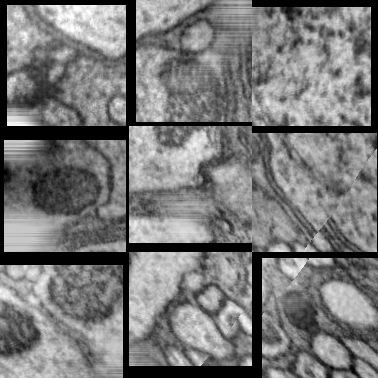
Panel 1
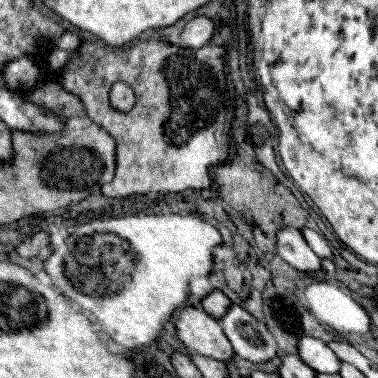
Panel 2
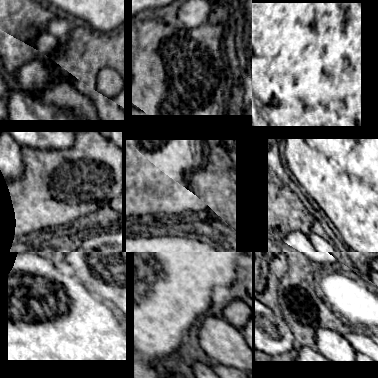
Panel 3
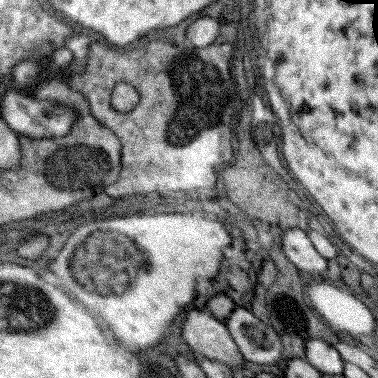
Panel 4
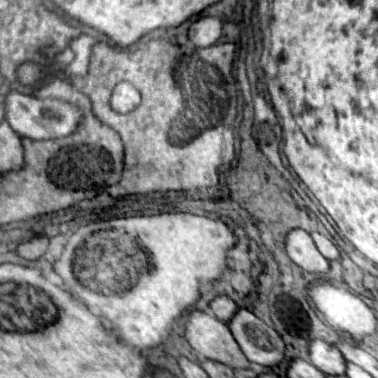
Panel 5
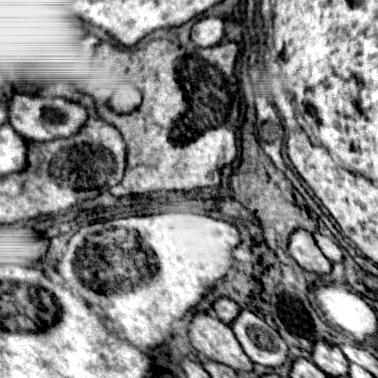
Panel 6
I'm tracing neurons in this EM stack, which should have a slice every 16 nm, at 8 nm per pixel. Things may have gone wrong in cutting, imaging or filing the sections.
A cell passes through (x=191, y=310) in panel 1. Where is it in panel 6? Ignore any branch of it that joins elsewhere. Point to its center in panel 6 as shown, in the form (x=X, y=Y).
(x=213, y=339)

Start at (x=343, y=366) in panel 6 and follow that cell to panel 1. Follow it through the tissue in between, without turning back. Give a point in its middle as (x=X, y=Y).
(x=329, y=350)

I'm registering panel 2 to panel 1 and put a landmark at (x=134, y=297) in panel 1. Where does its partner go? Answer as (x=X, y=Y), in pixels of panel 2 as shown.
(x=137, y=301)

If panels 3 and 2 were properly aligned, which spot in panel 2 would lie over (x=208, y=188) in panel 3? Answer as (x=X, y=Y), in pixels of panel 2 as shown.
(x=236, y=183)

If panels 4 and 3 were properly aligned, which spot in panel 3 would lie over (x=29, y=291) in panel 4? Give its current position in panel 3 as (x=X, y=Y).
(x=48, y=281)

